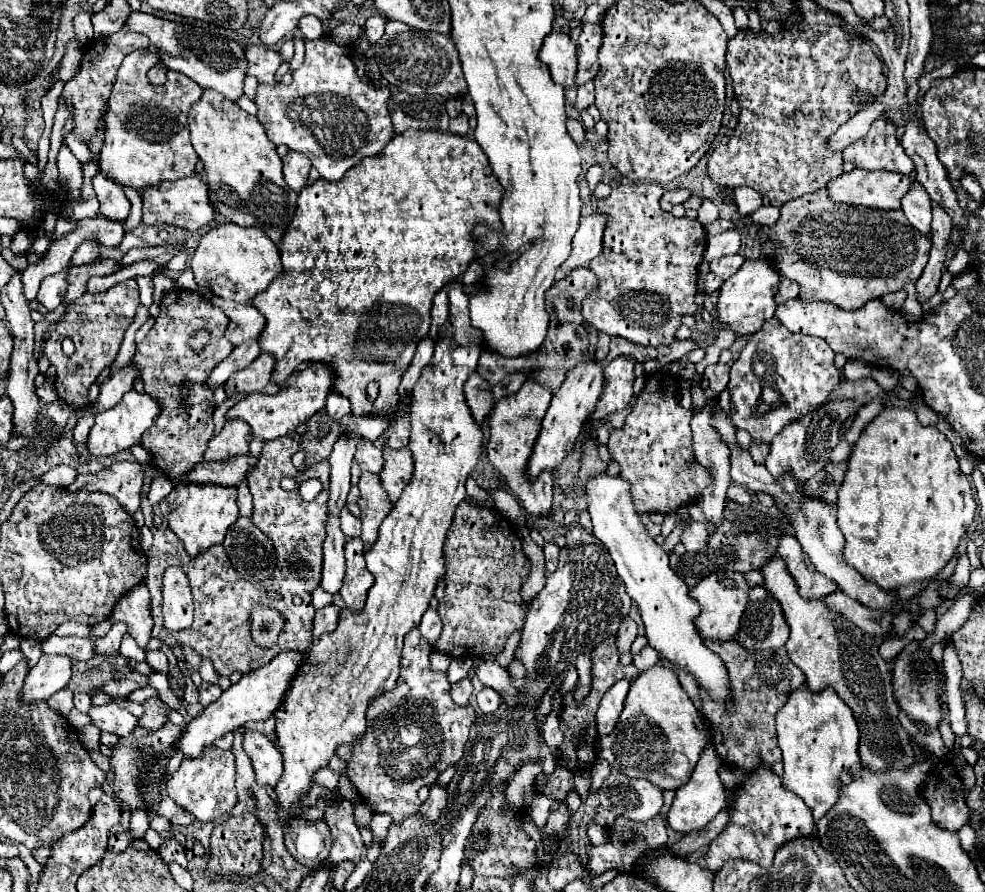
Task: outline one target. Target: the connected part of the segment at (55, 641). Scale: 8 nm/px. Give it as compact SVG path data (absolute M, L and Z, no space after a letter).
M50 635L50 639L46 639L42 643L42 651L48 655L66 655L74 661L88 661L94 653L92 653L92 643L90 639L82 639L82 637L56 637Z

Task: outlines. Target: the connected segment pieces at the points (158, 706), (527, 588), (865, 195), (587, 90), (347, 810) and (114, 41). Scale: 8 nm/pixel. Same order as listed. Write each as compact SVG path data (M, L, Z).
M160 695L150 697L142 707L144 707L144 715L138 719L138 727L148 731L158 731L162 725L168 723L166 713L172 709L160 699Z
M524 527L520 531L520 535L524 539L524 549L526 549L528 559L530 559L530 575L522 583L521 595L524 603L530 604L532 599L536 597L546 584L545 560L544 555L542 555L542 549L530 539L528 527Z
M852 169L850 173L842 173L840 177L832 179L828 183L828 197L836 203L846 205L862 205L862 207L874 207L874 209L898 209L902 195L910 189L910 177L892 173L892 171L864 171L864 169Z
M588 81L586 85L578 87L578 99L576 99L576 109L584 111L588 105L594 103L594 81Z
M350 801L340 803L340 807L326 807L324 821L332 833L332 849L330 849L330 863L340 861L358 861L364 853L364 841L354 821L354 805Z
M120 29L118 33L114 33L110 37L94 39L84 47L84 57L80 61L80 69L76 71L76 75L70 81L66 81L64 91L62 91L62 99L72 107L72 131L82 137L82 143L90 145L90 141L98 133L98 129L104 127L104 117L108 113L108 97L110 97L112 85L116 79L116 71L122 65L122 59L136 49L146 49L148 45L150 45L150 41L142 33Z

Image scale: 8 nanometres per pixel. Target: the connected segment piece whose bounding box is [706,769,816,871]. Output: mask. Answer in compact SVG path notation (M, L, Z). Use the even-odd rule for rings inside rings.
M760 769L750 773L738 787L738 793L734 797L734 815L730 817L726 831L722 831L722 835L718 835L718 839L710 843L706 865L710 871L718 871L726 861L742 859L768 869L774 853L782 845L812 835L816 837L816 823L806 803L802 803L802 799L798 799L794 793L786 791L782 787L782 779L776 773L772 773L770 769Z

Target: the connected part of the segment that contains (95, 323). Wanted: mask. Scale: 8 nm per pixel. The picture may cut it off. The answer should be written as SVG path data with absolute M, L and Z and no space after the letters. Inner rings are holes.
M128 279L128 281L116 283L104 293L84 293L72 303L72 307L66 309L66 313L58 323L48 325L46 337L42 341L42 349L44 349L44 355L50 359L50 363L56 367L56 379L54 379L56 393L72 409L80 409L88 405L86 393L90 385L96 381L96 377L100 375L100 371L110 367L110 363L116 359L122 337L130 327L130 323L134 321L138 305L140 305L138 285L134 279ZM66 337L72 337L76 345L76 351L70 357L62 353L62 341Z

